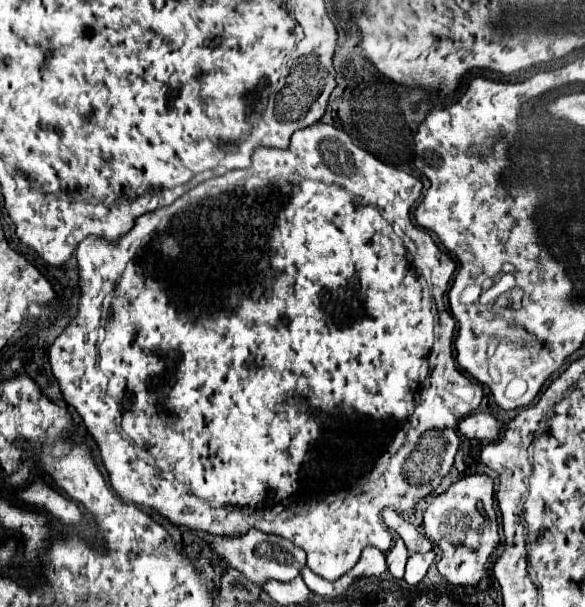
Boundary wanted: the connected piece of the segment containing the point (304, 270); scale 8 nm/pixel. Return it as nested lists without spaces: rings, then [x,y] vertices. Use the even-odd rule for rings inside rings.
[[[316,122],[316,124],[312,124],[312,126],[304,128],[304,130],[294,132],[288,150],[256,148],[254,154],[252,154],[252,166],[248,168],[248,170],[230,170],[226,172],[224,176],[218,176],[218,178],[214,178],[214,180],[216,180],[216,182],[234,182],[234,190],[230,190],[230,194],[224,194],[224,196],[222,196],[222,202],[218,202],[218,206],[214,206],[214,214],[210,214],[210,206],[204,208],[204,204],[206,204],[206,200],[204,200],[204,198],[206,198],[206,184],[208,184],[208,194],[210,194],[210,180],[206,180],[206,182],[198,184],[194,190],[188,192],[188,200],[186,200],[186,194],[184,194],[182,198],[178,198],[178,200],[172,202],[170,206],[164,206],[164,208],[158,208],[158,210],[154,210],[154,212],[142,214],[142,216],[134,222],[134,228],[132,228],[128,234],[124,234],[122,238],[114,240],[114,242],[110,242],[110,240],[106,240],[106,238],[100,238],[100,236],[88,236],[88,238],[84,238],[84,240],[80,242],[80,246],[76,248],[76,258],[78,258],[78,266],[80,266],[82,300],[80,300],[76,318],[66,326],[66,330],[54,340],[54,344],[52,344],[50,350],[48,350],[48,360],[50,360],[50,366],[52,366],[52,374],[56,376],[56,380],[58,380],[58,384],[60,384],[64,402],[66,402],[66,404],[76,402],[76,404],[70,404],[70,406],[74,406],[74,408],[78,410],[78,414],[82,416],[82,420],[84,420],[88,432],[90,432],[92,438],[96,440],[96,444],[98,444],[98,448],[100,448],[100,452],[102,452],[102,462],[104,462],[104,466],[106,466],[106,470],[108,470],[108,474],[110,474],[110,484],[112,484],[112,488],[116,490],[116,494],[118,494],[124,502],[152,508],[152,510],[160,512],[162,516],[166,516],[174,526],[186,526],[186,528],[190,528],[190,530],[200,530],[200,532],[208,532],[208,534],[214,534],[214,536],[234,536],[234,534],[236,534],[236,536],[242,536],[242,534],[246,534],[246,530],[250,530],[250,528],[256,528],[256,530],[262,530],[262,532],[268,532],[268,534],[280,534],[280,536],[292,540],[296,546],[300,546],[300,548],[306,550],[306,554],[308,554],[308,568],[310,568],[314,574],[318,574],[318,576],[322,576],[322,578],[326,578],[326,580],[338,580],[338,578],[344,576],[350,568],[354,568],[354,564],[358,562],[358,558],[360,558],[360,554],[362,554],[362,550],[364,550],[366,546],[376,546],[376,548],[382,550],[382,552],[388,552],[388,550],[390,550],[390,546],[392,546],[392,534],[390,534],[390,530],[386,530],[386,526],[384,526],[384,522],[382,522],[382,510],[384,510],[386,506],[390,506],[390,508],[394,508],[396,512],[408,512],[408,510],[412,510],[422,498],[426,498],[430,492],[434,492],[434,490],[440,486],[442,478],[450,472],[450,468],[452,468],[452,464],[454,464],[456,448],[460,446],[460,440],[458,440],[460,436],[458,436],[456,426],[458,426],[458,422],[460,422],[464,416],[468,416],[470,412],[474,412],[474,410],[480,406],[480,402],[482,402],[482,386],[480,386],[478,382],[470,380],[468,376],[464,376],[464,374],[454,366],[454,360],[452,360],[450,340],[452,340],[452,330],[454,330],[456,320],[446,312],[444,294],[446,294],[446,290],[448,290],[448,282],[450,282],[450,278],[452,278],[452,274],[454,274],[454,270],[456,270],[456,264],[454,264],[454,260],[452,260],[448,254],[440,252],[440,248],[436,246],[436,242],[432,240],[432,236],[430,236],[424,228],[414,226],[412,220],[410,220],[410,208],[412,208],[412,204],[414,204],[414,202],[420,198],[420,194],[422,194],[422,182],[420,182],[418,178],[414,178],[414,176],[410,176],[410,174],[406,174],[406,172],[394,168],[394,166],[388,166],[388,164],[380,162],[380,160],[374,158],[370,152],[358,148],[358,146],[350,140],[350,136],[348,136],[346,132],[342,132],[342,130],[338,130],[338,128],[330,126],[330,124]],[[288,160],[296,160],[296,162],[294,162],[294,164],[296,164],[294,168],[296,168],[296,172],[298,172],[298,178],[294,178],[294,176],[284,178],[284,176],[288,176]],[[320,166],[322,166],[322,172],[320,172],[322,176],[320,176],[320,180],[310,180],[308,174],[312,172],[312,168],[320,168]],[[253,169],[256,170],[256,172],[258,172],[258,170],[260,170],[260,172],[268,172],[270,178],[256,178],[258,174],[254,174]],[[348,192],[352,192],[354,196],[358,196],[362,204],[370,204],[370,206],[358,204]],[[348,288],[354,290],[354,294],[352,294],[352,298],[350,298],[348,302],[338,302],[338,298],[332,298],[332,294],[350,294]],[[106,294],[112,294],[112,298],[110,298],[108,308],[102,308],[102,300],[104,300]],[[336,306],[342,308],[340,314],[336,312]],[[398,434],[402,434],[402,446],[398,446],[398,450],[396,450],[394,442],[396,442]]]

